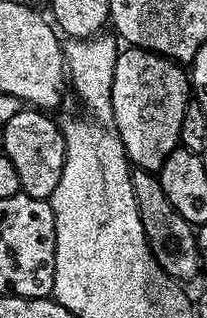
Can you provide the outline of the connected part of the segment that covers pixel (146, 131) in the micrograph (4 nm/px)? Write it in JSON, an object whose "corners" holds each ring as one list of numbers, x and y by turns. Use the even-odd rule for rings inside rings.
{"corners":[[132,45,126,46,115,61,115,81,111,89,111,101,113,102,112,126,125,147,125,156,129,158,130,164,142,171,160,172,167,157,172,151,178,150,181,142,179,125,183,125,183,113,191,101,191,79,186,68,158,52,144,51,143,48]]}

